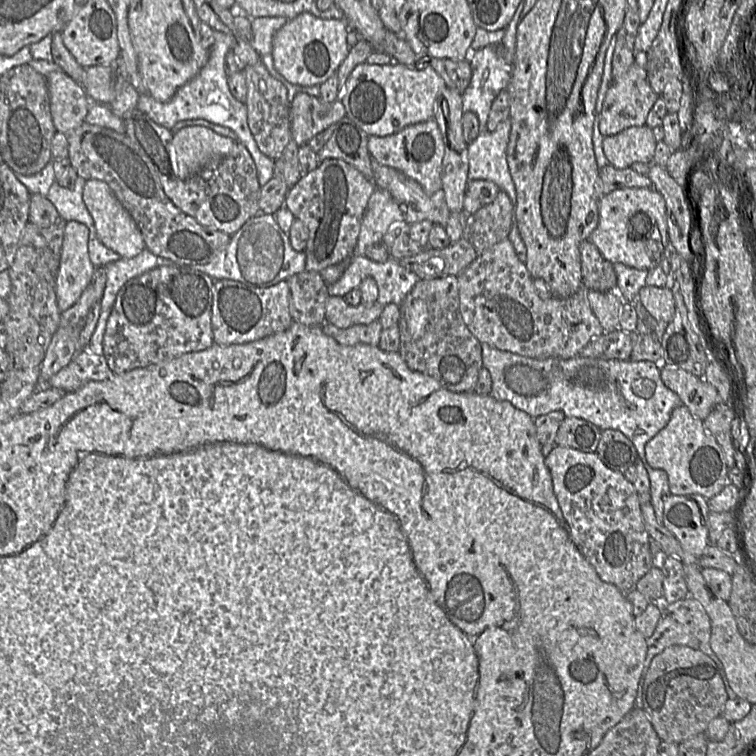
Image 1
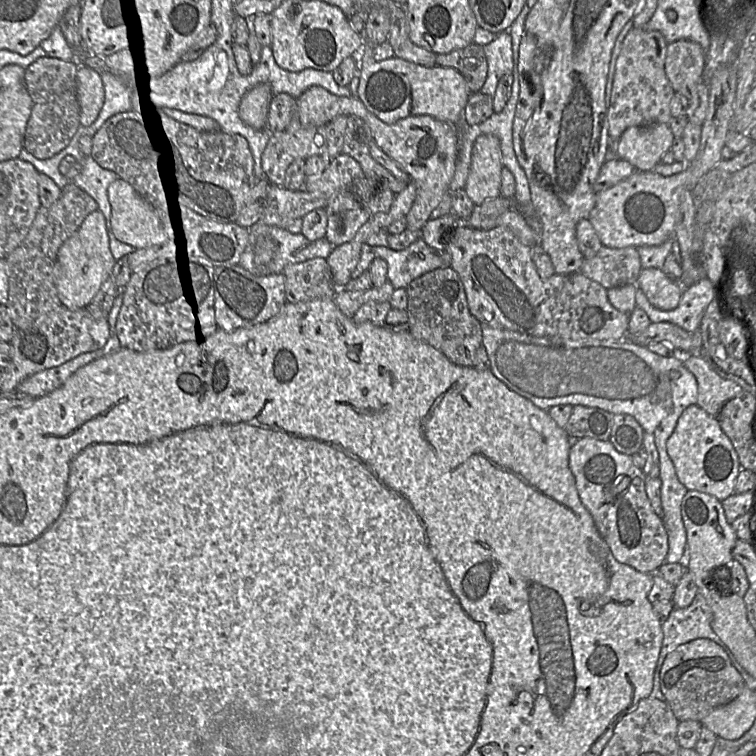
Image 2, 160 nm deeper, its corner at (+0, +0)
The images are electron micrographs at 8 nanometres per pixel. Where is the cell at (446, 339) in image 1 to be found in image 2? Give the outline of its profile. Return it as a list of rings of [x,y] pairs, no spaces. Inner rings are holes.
[[[451,266],[440,267],[411,281],[406,290],[406,312],[412,336],[442,352],[453,364],[474,367],[483,331],[480,322],[470,313],[458,273]]]

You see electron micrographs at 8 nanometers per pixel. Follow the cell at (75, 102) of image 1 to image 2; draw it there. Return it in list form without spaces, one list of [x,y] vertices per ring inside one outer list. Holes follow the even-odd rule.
[[[80,65],[76,74],[77,99],[80,106],[80,126],[90,126],[98,117],[104,103],[104,88],[100,74]]]

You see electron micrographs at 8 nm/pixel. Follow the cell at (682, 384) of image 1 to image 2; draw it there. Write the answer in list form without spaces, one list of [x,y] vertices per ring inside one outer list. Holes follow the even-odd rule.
[[[693,355],[683,362],[695,376],[698,385],[697,403],[709,415],[716,417],[722,406],[743,393],[737,383],[721,377],[702,355]]]

